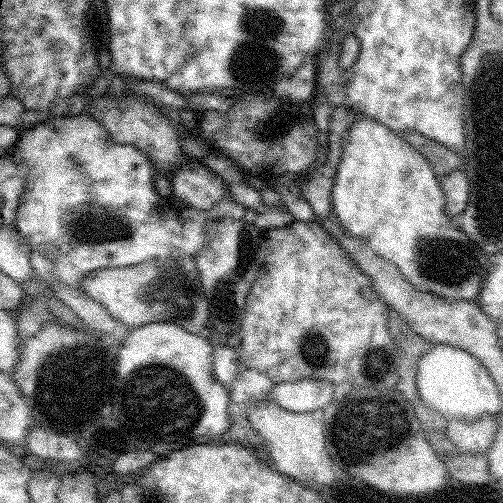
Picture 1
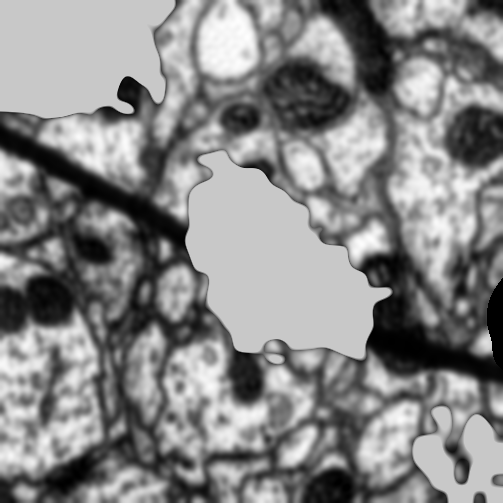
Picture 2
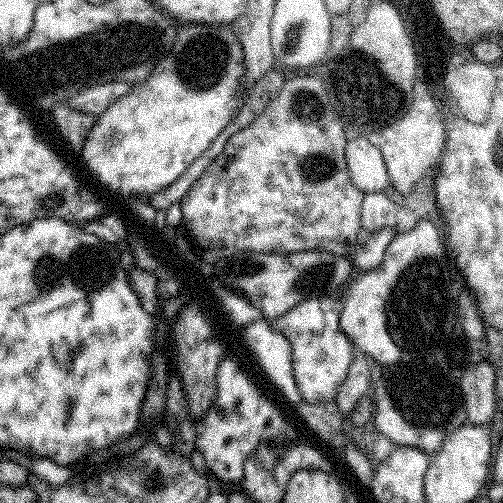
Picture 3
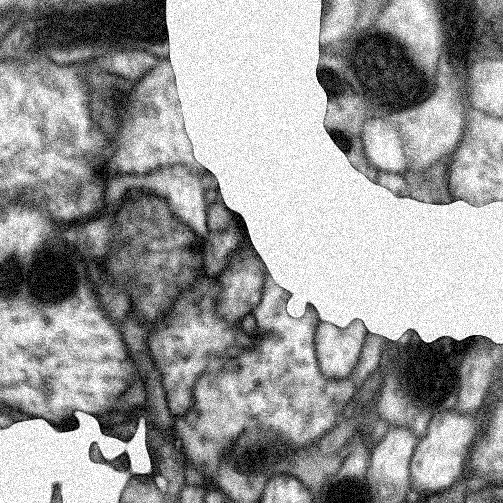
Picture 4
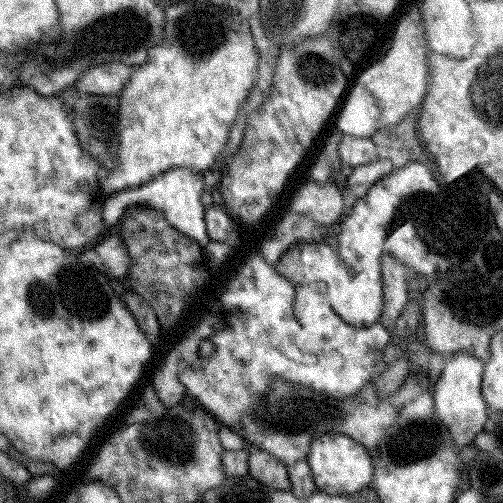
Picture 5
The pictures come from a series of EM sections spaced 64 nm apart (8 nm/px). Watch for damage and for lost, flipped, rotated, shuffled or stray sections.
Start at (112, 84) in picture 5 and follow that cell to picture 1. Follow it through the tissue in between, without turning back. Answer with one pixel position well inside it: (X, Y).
(456, 189)

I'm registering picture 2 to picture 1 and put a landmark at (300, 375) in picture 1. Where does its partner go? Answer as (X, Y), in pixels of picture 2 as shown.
(283, 177)

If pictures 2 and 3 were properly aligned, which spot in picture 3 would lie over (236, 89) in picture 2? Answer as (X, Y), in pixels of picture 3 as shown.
(302, 75)

